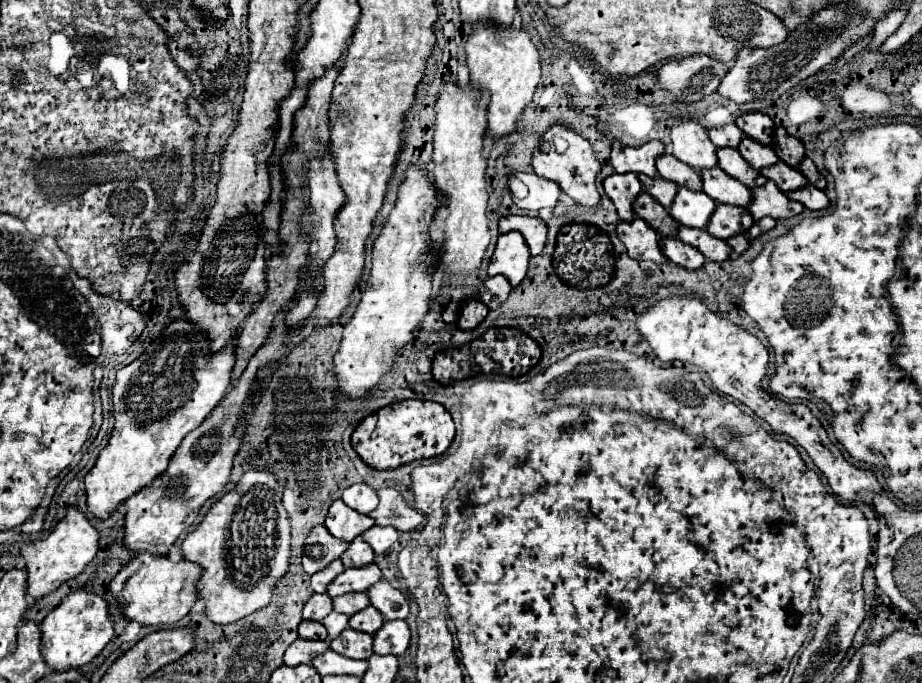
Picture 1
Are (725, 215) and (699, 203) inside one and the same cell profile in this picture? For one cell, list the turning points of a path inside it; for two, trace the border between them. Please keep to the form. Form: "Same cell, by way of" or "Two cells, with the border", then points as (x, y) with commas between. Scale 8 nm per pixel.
Two cells, with the border (707, 229), (710, 220), (713, 218), (714, 210), (717, 210), (717, 205)

